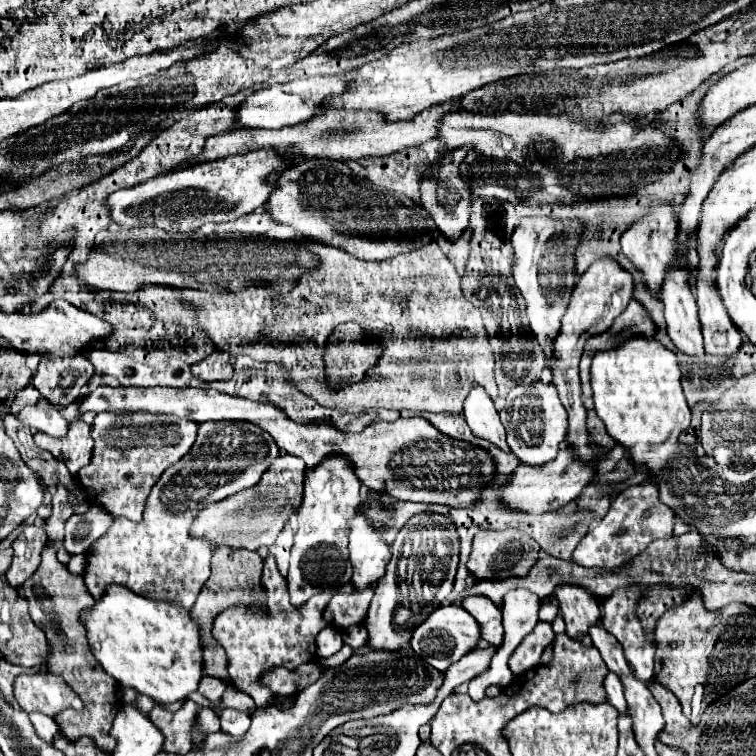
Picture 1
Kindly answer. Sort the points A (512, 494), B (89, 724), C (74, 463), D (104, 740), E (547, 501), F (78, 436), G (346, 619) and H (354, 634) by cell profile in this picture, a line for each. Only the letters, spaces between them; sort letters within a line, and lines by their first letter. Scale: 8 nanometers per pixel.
A E
B D
C F
G
H

